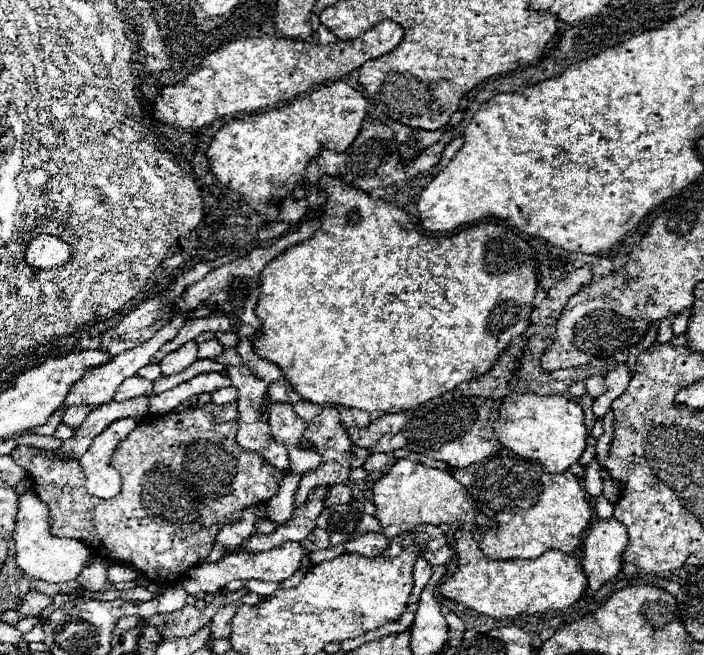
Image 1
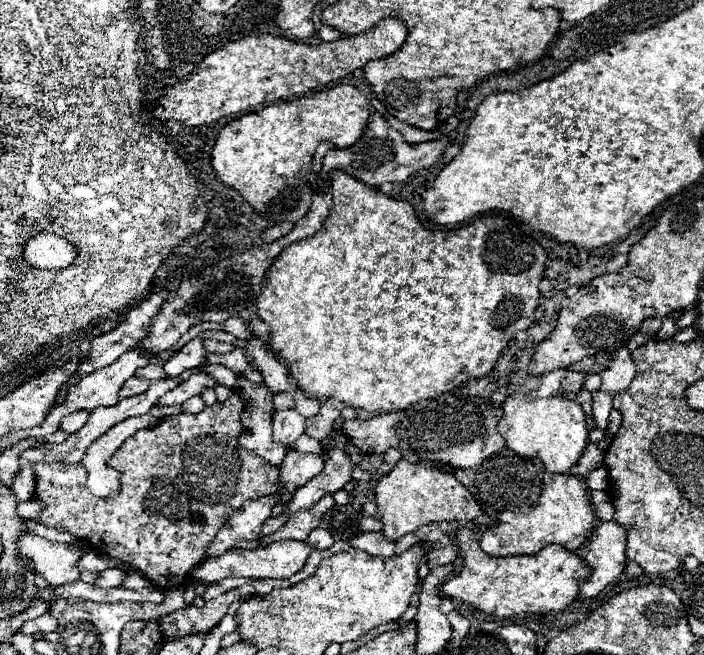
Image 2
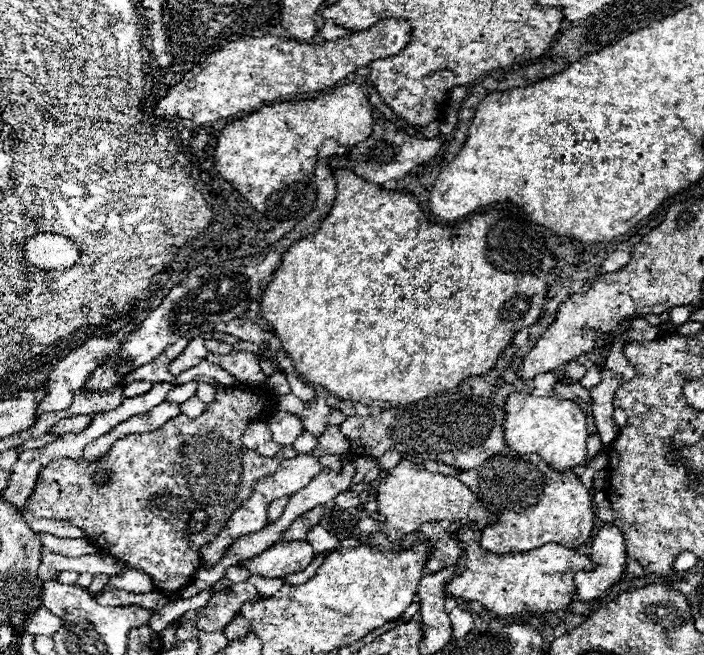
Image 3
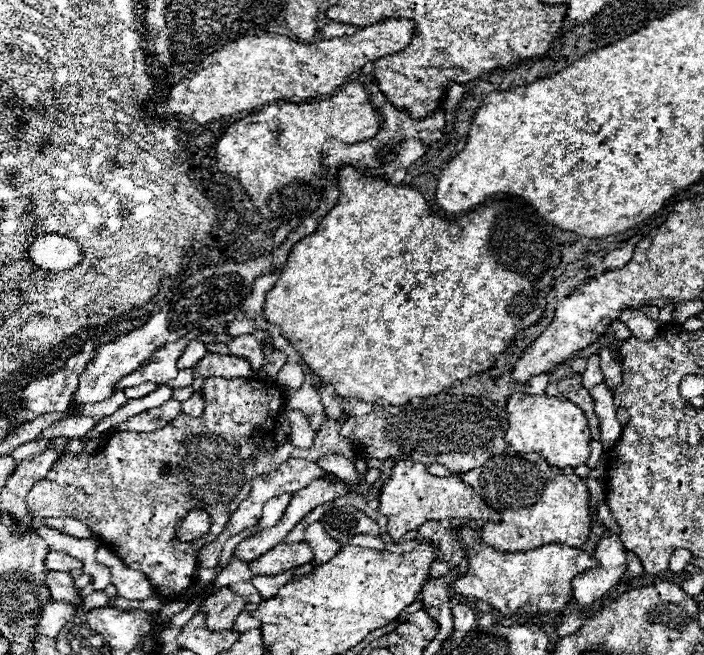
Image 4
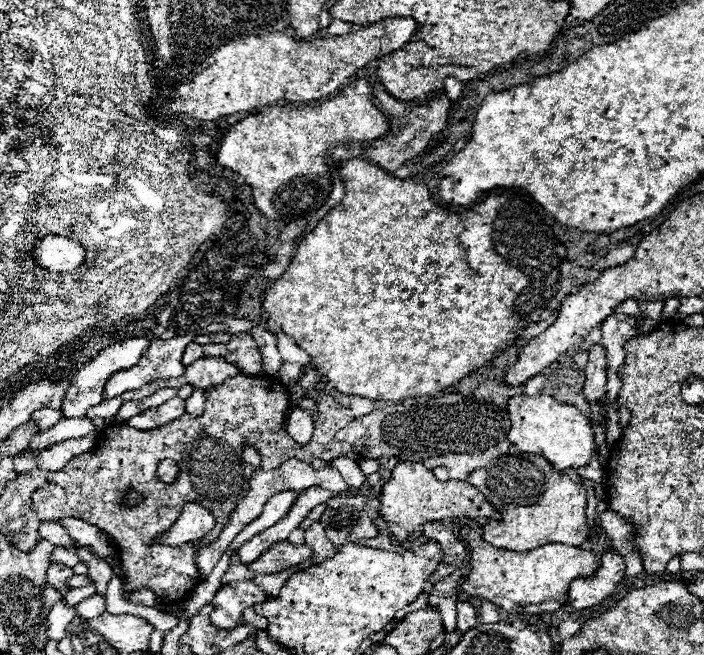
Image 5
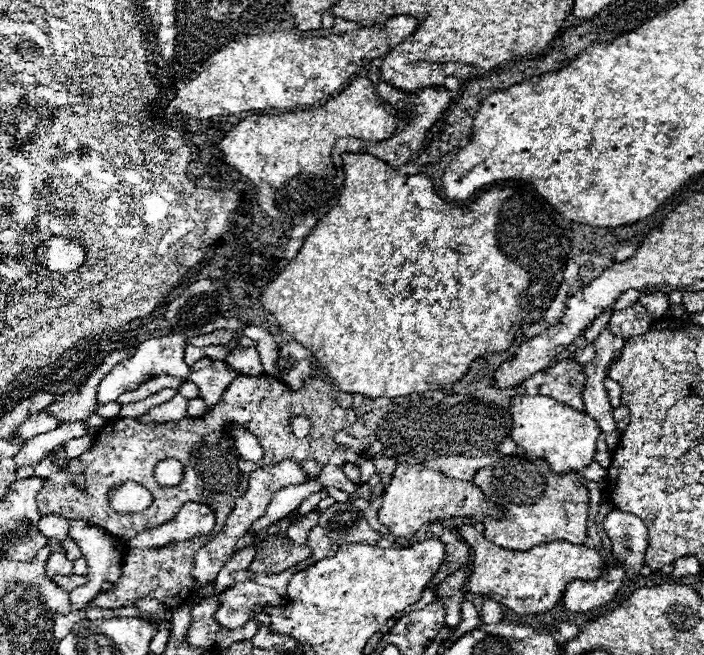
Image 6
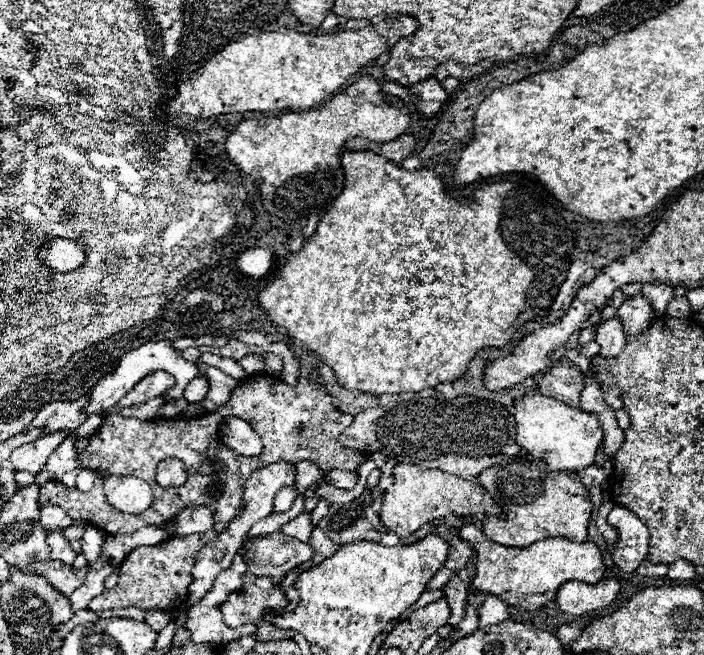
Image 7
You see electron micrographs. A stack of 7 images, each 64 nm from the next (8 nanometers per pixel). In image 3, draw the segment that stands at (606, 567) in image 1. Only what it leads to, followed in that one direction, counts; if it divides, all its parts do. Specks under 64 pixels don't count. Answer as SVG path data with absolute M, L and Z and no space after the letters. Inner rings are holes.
M604 524L602 530L592 538L592 552L588 558L598 566L590 574L578 574L574 580L576 596L582 602L598 598L622 576L628 560L622 532L614 524Z

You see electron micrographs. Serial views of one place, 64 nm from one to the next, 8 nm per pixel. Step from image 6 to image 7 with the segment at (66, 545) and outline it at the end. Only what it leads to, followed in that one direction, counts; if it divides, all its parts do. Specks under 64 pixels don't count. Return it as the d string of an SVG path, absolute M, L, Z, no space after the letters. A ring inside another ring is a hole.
M74 522L74 524L72 524L72 526L68 526L68 528L66 528L66 532L64 532L66 542L68 542L68 544L72 544L72 550L74 550L76 554L80 554L80 552L82 552L82 550L80 550L80 546L78 546L82 532L84 532L84 522Z

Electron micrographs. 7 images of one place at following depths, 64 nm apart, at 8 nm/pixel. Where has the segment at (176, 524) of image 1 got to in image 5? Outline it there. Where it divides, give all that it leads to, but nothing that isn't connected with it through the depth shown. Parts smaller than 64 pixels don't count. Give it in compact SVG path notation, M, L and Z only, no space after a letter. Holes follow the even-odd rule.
M238 374L206 390L206 410L202 416L194 418L184 414L154 430L126 428L126 424L104 428L90 452L70 458L62 470L48 474L46 482L32 492L32 508L40 520L80 518L96 526L114 542L128 578L126 590L146 586L162 604L176 604L198 584L196 552L218 538L230 512L248 492L248 480L256 466L240 458L246 446L258 450L262 456L260 468L264 470L274 470L290 458L312 462L316 458L332 460L346 456L358 460L350 444L336 440L336 432L354 420L352 410L340 406L330 394L322 396L324 382L310 392L318 402L320 418L316 420L312 440L304 446L296 444L286 432L286 414L292 408L286 388L272 376ZM166 458L178 464L178 478L172 484L164 484L156 476L158 464ZM126 490L138 492L144 502L134 508L122 506L122 494ZM188 502L208 508L216 520L216 528L194 542L178 546L156 544L154 540L172 528Z

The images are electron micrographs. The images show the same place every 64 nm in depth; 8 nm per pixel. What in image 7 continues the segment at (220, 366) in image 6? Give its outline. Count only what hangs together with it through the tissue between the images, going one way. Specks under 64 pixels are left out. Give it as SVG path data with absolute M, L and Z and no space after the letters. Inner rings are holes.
M204 362L198 364L198 378L206 378L208 384L210 384L206 400L203 400L201 403L208 412L212 412L212 410L220 408L222 404L226 404L232 388L238 384L238 380L234 380L232 376L228 376L220 368L208 366Z

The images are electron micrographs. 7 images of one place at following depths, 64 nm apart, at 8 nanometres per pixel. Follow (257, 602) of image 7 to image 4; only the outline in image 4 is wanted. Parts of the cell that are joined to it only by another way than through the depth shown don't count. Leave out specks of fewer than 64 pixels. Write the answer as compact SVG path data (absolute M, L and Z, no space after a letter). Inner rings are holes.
M238 582L234 586L220 588L208 598L208 608L202 606L202 612L206 612L208 630L230 630L246 604L256 602L262 602L262 596L252 582Z

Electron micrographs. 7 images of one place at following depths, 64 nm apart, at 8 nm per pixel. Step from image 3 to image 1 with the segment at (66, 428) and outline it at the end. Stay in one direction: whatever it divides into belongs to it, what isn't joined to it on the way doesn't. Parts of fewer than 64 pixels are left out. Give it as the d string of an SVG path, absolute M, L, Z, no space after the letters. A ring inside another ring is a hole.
M70 406L70 408L62 414L62 422L68 424L68 426L78 428L78 426L84 422L84 418L88 416L88 412L92 412L92 410L94 410L92 406Z

